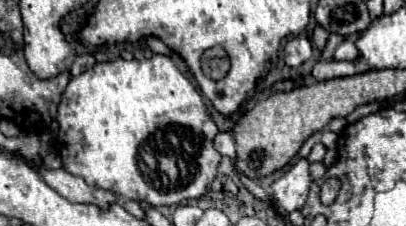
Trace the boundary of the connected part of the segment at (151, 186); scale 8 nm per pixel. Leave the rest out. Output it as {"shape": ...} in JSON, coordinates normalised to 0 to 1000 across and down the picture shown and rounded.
{"shape":[[[379,239],[374,257],[360,265],[300,265],[286,257],[276,274],[246,274],[232,301],[202,319],[197,336],[177,345],[153,416],[148,469],[143,469],[143,513],[138,513],[148,566],[143,566],[143,673],[153,690],[153,743],[167,752],[182,779],[207,788],[222,823],[236,832],[256,832],[256,841],[276,841],[281,858],[300,867],[300,876],[320,876],[320,885],[360,885],[369,912],[429,912],[443,903],[463,876],[493,876],[512,823],[532,796],[537,770],[537,735],[542,735],[542,673],[527,655],[527,611],[542,584],[532,540],[522,531],[522,513],[512,504],[512,478],[493,425],[493,407],[473,381],[473,363],[429,292],[429,274],[404,248],[404,239]]]}

